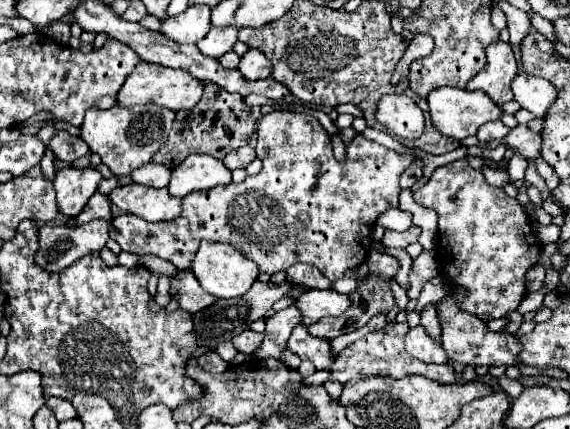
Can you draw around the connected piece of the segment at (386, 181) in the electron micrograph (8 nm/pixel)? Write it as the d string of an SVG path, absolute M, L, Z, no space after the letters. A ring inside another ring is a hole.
M270 111L262 115L256 133L256 153L262 159L262 171L258 175L246 177L242 183L228 183L188 193L182 199L182 213L170 221L150 223L138 215L124 213L112 219L110 239L114 239L122 251L136 255L152 253L174 263L176 269L190 267L202 239L212 243L228 243L252 259L262 273L274 275L278 271L288 271L288 267L294 263L310 263L318 267L326 279L336 281L342 279L348 269L356 269L366 261L366 255L372 247L372 227L386 209L398 207L398 179L416 159L412 155L390 151L376 141L366 139L362 133L356 133L356 137L346 147L346 161L340 163L334 157L328 131L316 117L284 111Z

